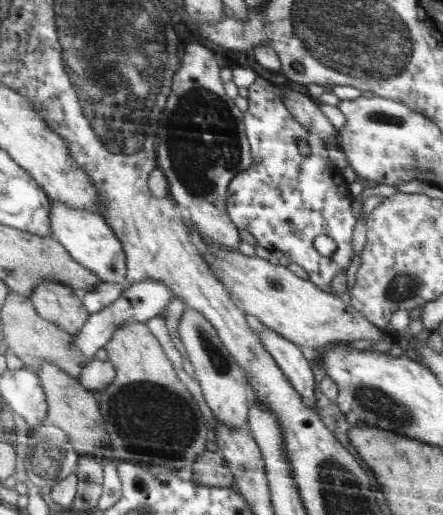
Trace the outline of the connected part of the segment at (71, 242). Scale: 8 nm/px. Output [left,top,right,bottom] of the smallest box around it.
[50,201,127,284]

